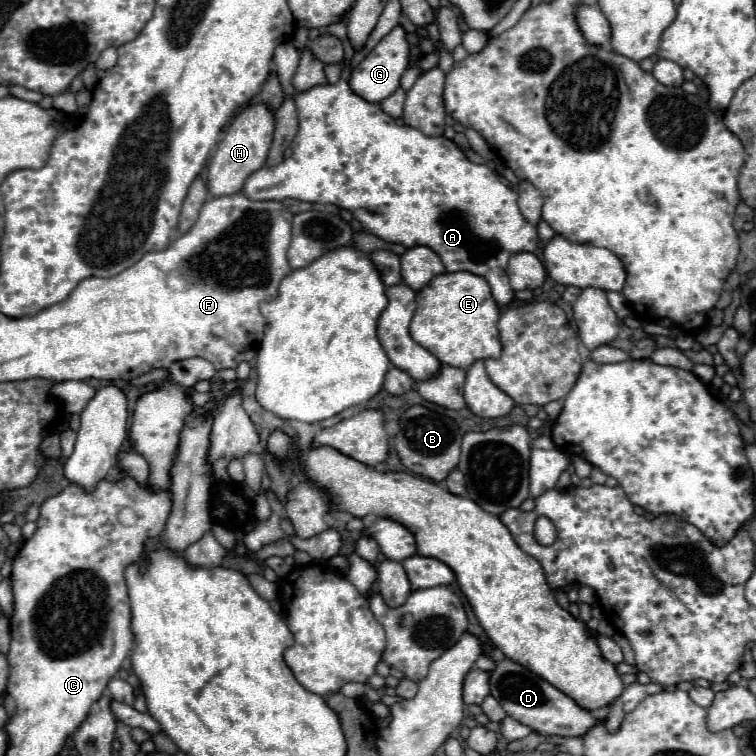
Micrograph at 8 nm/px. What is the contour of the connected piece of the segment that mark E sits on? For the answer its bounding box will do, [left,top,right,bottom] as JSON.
[410,272,500,370]

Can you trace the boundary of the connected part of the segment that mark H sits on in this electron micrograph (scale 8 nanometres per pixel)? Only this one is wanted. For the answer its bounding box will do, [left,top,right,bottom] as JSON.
[208,104,274,196]

